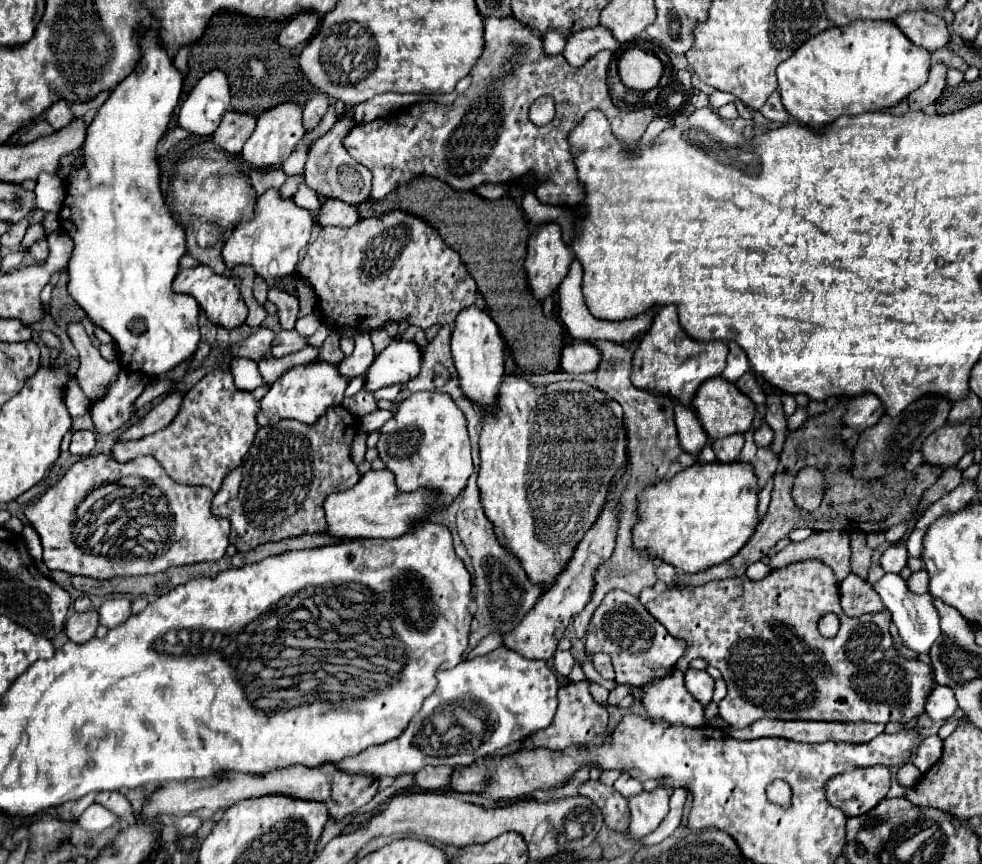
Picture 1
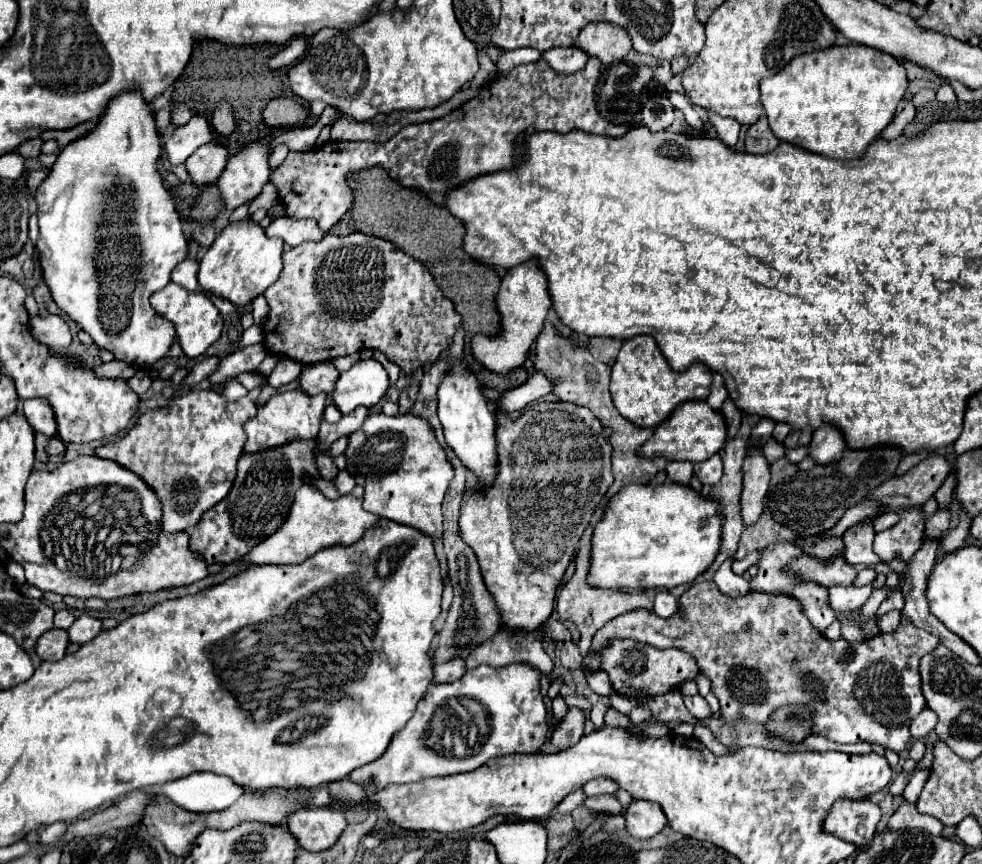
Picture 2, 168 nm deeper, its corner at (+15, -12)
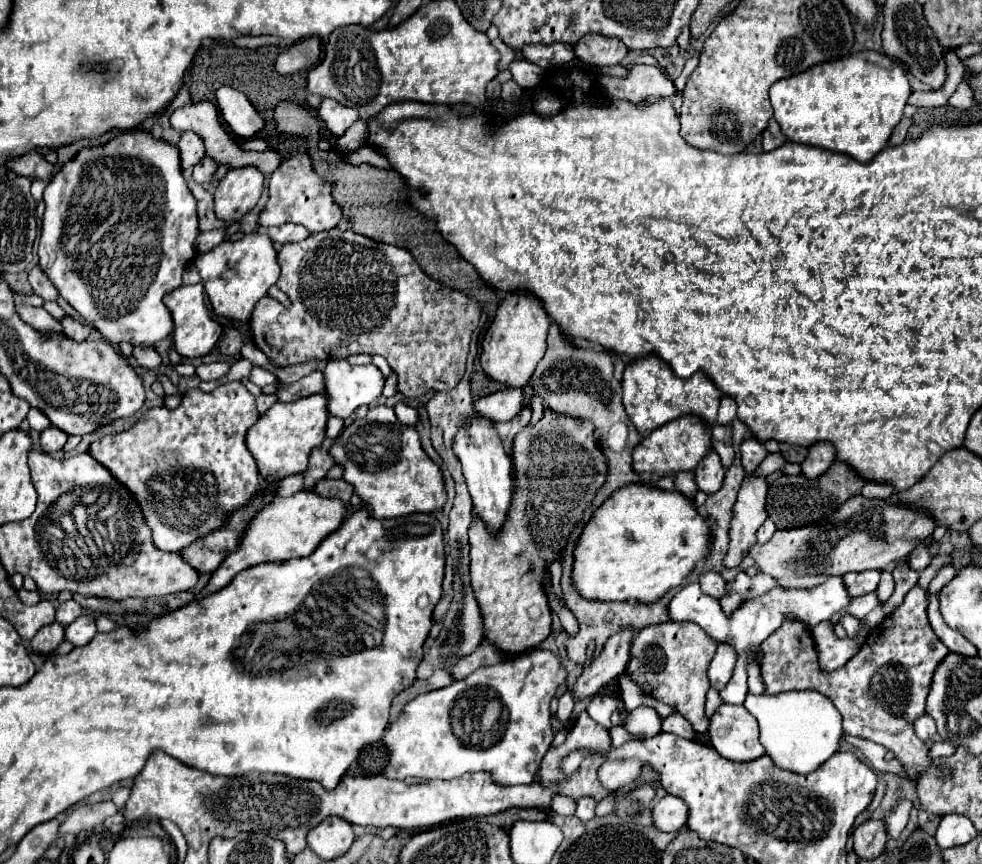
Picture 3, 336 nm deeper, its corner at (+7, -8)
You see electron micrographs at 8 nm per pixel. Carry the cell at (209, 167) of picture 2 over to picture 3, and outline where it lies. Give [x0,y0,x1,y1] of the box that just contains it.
[192,157,218,183]

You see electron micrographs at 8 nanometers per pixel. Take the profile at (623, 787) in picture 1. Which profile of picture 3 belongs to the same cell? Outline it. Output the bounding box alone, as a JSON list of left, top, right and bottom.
[576,797,596,821]

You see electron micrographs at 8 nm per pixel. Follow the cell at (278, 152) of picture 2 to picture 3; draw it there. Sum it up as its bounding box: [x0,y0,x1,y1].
[170,101,282,175]

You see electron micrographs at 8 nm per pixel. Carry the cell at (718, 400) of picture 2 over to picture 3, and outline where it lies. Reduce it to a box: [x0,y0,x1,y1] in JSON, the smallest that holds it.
[716,397,736,425]

